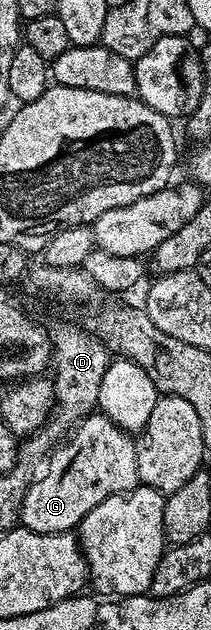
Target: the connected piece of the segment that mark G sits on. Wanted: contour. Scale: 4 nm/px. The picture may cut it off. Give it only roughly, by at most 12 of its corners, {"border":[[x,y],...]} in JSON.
{"border":[[95,411],[47,458],[22,528],[78,530],[139,484],[132,434]]}

